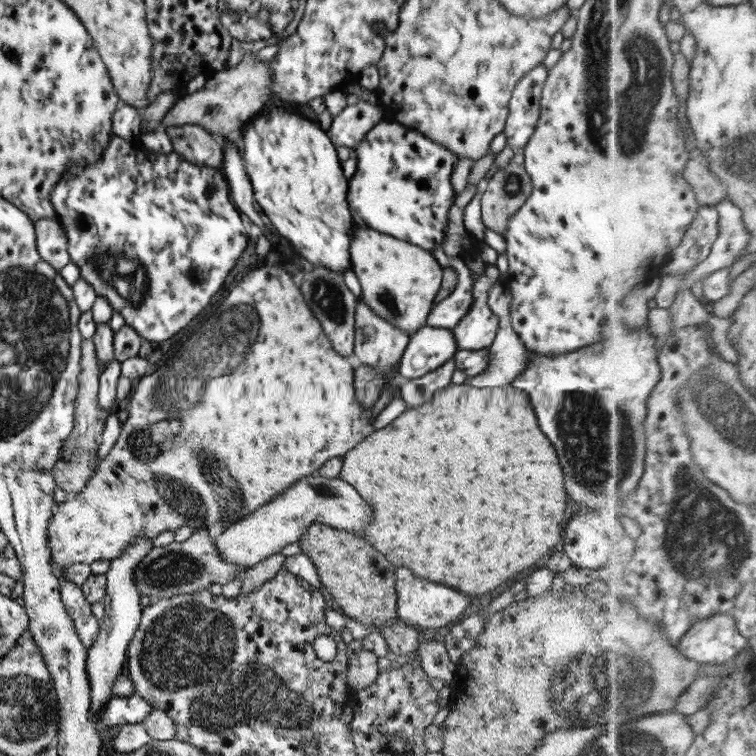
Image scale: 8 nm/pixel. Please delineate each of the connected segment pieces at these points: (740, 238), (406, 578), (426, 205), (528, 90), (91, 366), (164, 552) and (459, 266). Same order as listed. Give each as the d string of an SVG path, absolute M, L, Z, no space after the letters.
M723 199L715 204L715 210L719 214L719 236L711 246L709 256L697 264L691 272L683 277L679 290L689 288L697 280L704 280L720 268L730 267L733 262L742 258L743 250L749 244L751 232L743 224L743 210L732 200Z
M395 568L394 570L394 591L396 594L396 616L403 624L418 629L439 628L456 622L461 612L470 605L471 599L453 588L433 584L421 578L415 578L407 568Z
M384 120L369 128L369 132L365 132L363 140L352 149L352 152L357 168L348 181L346 200L357 221L381 234L407 241L429 252L441 248L441 243L445 239L447 213L455 198L449 176L454 164L457 163L457 158L441 144L435 144L433 140L421 136L421 132L407 128L403 124Z
M538 64L515 84L511 92L502 132L506 145L513 150L523 148L532 135L539 117L540 94L546 75L547 69L543 64Z
M82 338L80 346L80 369L77 376L77 396L73 406L73 430L69 432L69 438L61 444L59 458L53 464L52 475L55 486L63 492L78 493L93 474L90 470L91 463L99 459L97 449L101 440L103 423L110 412L105 412L97 406L98 376L100 374L97 356L95 356L94 344L91 338Z
M205 529L192 532L191 537L187 538L184 542L177 543L171 542L163 548L152 547L146 554L139 560L139 563L133 568L133 585L137 590L140 597L147 597L149 602L155 602L166 597L173 597L176 595L192 594L197 590L209 589L213 583L224 585L233 578L241 577L243 574L242 567L225 563L219 556L218 550L213 545L212 540L208 537Z
M453 255L447 257L448 266L455 271L456 285L447 298L434 303L429 309L425 325L431 328L452 329L466 314L473 298L471 296L472 281L469 270L465 266L463 257Z

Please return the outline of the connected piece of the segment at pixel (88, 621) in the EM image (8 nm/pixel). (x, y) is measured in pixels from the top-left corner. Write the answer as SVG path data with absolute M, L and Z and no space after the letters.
M59 576L60 587L59 597L67 614L73 621L73 627L77 631L77 636L85 648L93 644L98 632L98 620L93 616L90 605L85 601L80 588L66 582L63 576Z

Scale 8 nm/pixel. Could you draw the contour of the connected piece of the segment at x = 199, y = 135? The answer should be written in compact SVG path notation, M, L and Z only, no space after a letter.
M183 124L164 129L171 139L172 150L197 166L221 169L222 148L213 134L197 125Z

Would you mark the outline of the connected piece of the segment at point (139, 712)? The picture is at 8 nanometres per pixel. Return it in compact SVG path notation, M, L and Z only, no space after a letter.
M134 691L128 697L112 695L105 701L105 707L101 707L99 724L112 731L125 724L139 725L151 710L153 710L153 706L149 706Z

